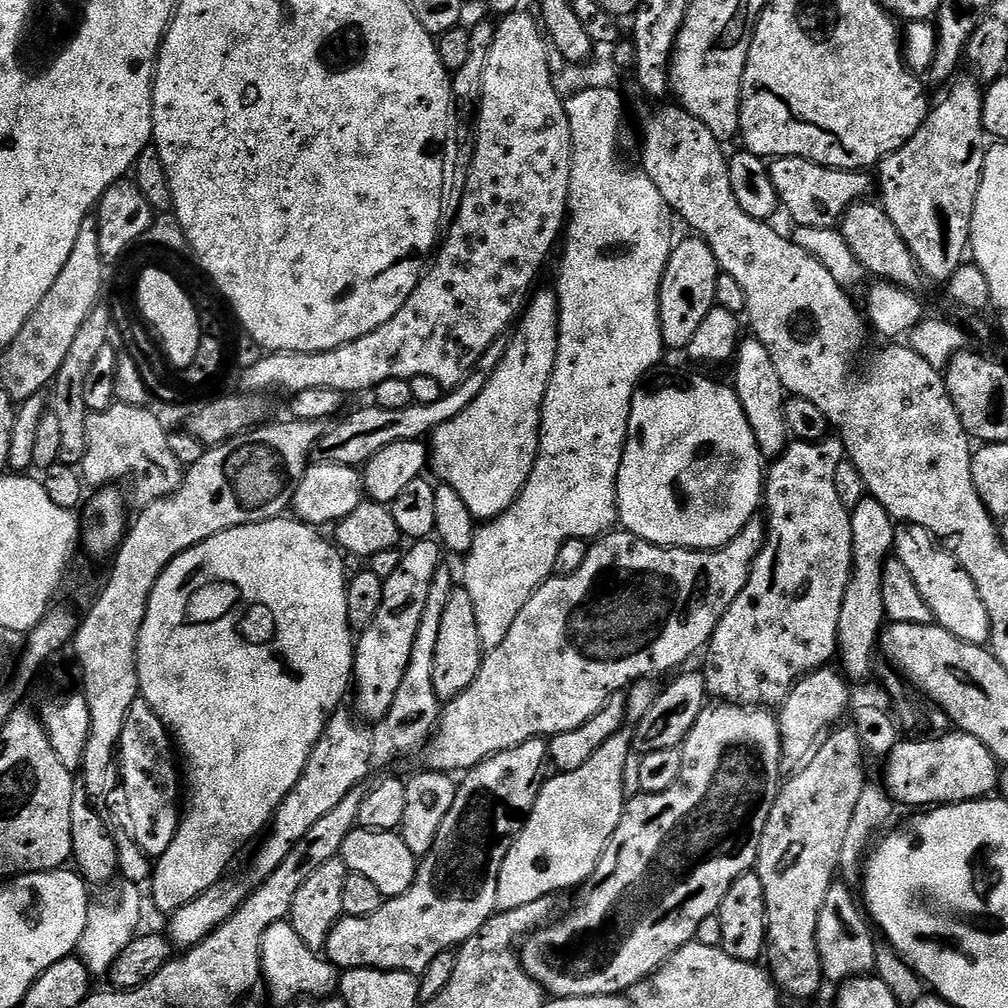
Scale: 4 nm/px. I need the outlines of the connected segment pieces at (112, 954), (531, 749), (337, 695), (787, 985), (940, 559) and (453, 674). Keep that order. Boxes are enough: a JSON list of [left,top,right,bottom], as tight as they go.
[[78,882,144,978],[326,738,550,974],[136,518,356,914],[754,726,866,1000],[894,524,992,645],[434,587,486,702]]

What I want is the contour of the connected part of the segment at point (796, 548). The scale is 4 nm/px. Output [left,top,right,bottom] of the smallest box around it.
[702,438,852,706]

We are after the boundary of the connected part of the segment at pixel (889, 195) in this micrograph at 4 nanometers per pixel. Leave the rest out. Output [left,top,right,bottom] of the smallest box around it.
[878,79,984,282]

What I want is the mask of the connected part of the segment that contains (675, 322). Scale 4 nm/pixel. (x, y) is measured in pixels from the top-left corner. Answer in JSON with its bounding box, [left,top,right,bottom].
[658,239,722,350]

